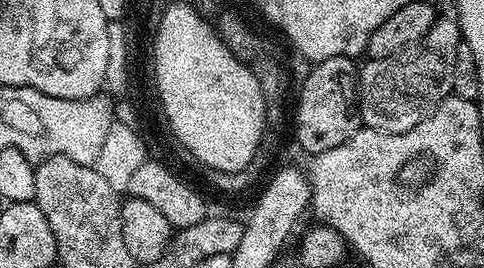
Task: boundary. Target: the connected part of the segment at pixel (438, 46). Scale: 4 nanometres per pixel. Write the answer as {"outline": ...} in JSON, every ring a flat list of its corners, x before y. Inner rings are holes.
{"outline":[[439,18,435,26,421,39,421,43,391,58,366,59,359,68,357,86,359,89,359,120,366,128,373,128,383,134,403,134,419,122,423,122,433,109,438,108,453,91,455,78,455,54,462,44,461,26,456,19]]}

